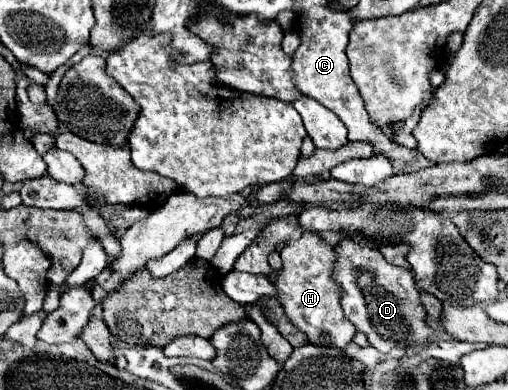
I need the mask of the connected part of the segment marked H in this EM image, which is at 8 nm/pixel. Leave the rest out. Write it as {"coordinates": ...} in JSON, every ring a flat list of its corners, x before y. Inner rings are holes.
{"coordinates":[[303,232,303,236,295,242,289,242,281,250,283,268,277,272,275,288,281,294,279,302,285,308,289,320,307,334,311,344,317,346,337,346,345,348,355,336,355,326,345,318,339,304,339,286,331,278,333,270,333,246,329,246,319,234]]}

